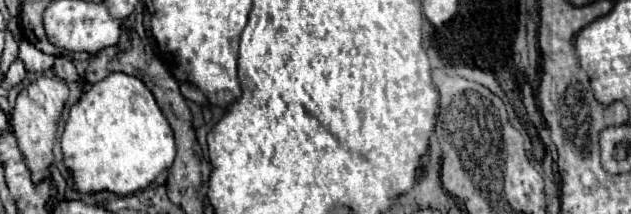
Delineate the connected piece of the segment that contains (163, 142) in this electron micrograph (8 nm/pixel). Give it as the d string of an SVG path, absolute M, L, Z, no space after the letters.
M113 72L91 86L71 108L61 136L65 166L81 192L109 190L119 196L147 188L175 158L173 130L151 90L135 76Z

